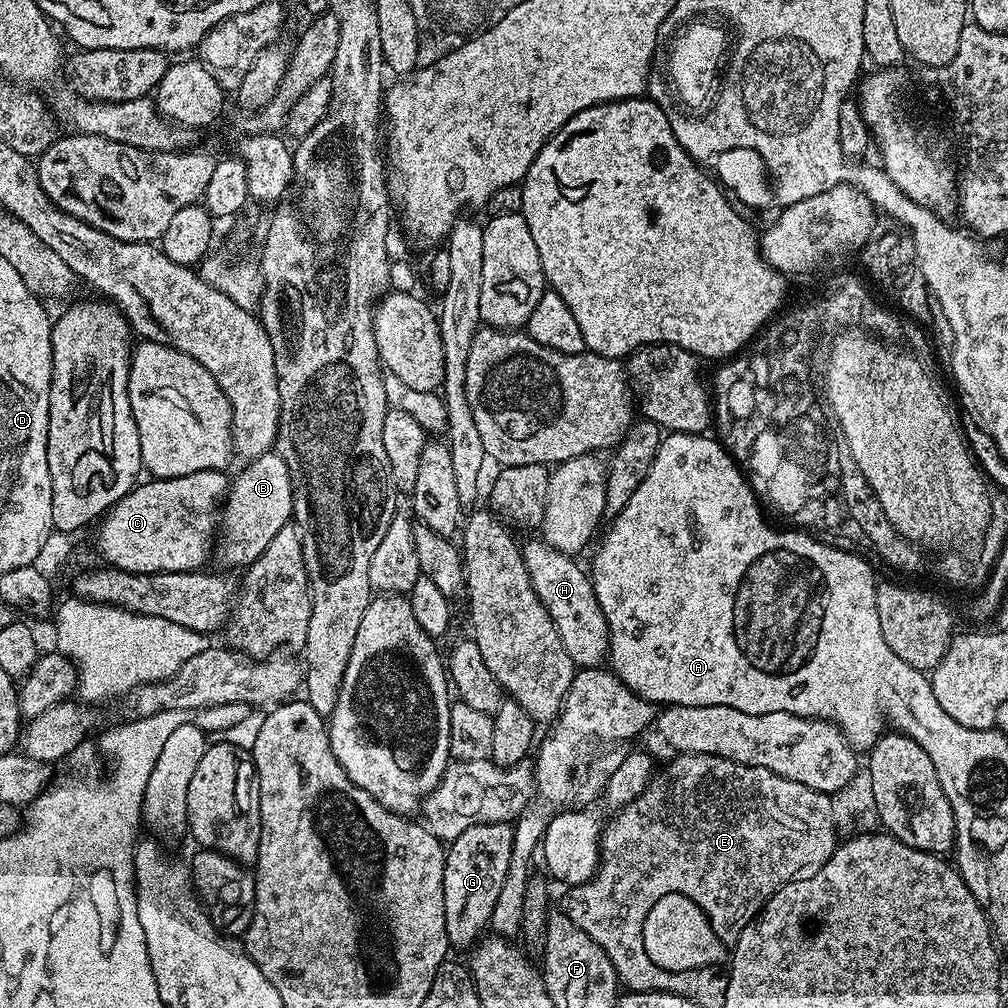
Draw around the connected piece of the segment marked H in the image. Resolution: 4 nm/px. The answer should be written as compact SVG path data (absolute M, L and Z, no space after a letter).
M536 538L528 545L525 543L522 551L530 582L542 606L546 606L546 614L550 614L554 622L554 630L558 630L558 638L562 638L566 654L570 654L577 669L601 667L608 655L608 627L602 606L598 606L598 598L594 594L591 575L585 569L583 572L573 557L554 550L543 539Z

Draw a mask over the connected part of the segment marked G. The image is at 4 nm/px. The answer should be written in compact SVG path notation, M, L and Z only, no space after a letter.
M511 823L475 824L462 830L462 834L458 834L458 838L447 845L444 854L443 909L446 913L446 934L453 949L466 950L475 945L491 923L494 905L498 902L499 891L506 882L506 872L510 867L512 830Z

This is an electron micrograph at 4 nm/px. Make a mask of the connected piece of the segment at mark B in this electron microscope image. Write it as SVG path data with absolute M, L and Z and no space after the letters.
M274 450L267 452L256 460L247 461L243 467L237 476L231 477L230 491L222 504L222 535L214 548L215 559L220 559L228 570L247 569L249 564L260 557L262 550L274 542L274 534L278 534L278 530L282 530L282 526L292 520L292 472L278 453Z

